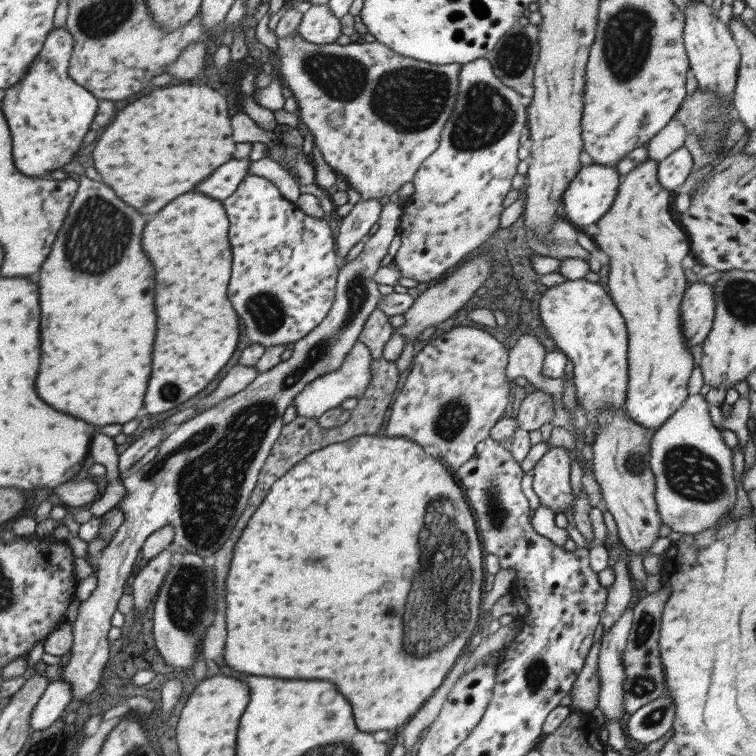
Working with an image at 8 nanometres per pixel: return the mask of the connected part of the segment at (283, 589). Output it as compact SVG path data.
M362 435L310 453L270 488L266 500L254 512L240 540L234 546L230 574L226 578L228 638L224 648L224 660L230 668L238 672L254 674L254 676L330 680L352 704L358 730L362 732L388 730L394 733L396 728L408 723L433 696L434 691L437 691L452 666L466 651L470 639L480 624L485 577L482 573L483 545L479 535L475 515L454 473L440 459L426 452L413 440L408 440L404 436L380 438L375 435Z

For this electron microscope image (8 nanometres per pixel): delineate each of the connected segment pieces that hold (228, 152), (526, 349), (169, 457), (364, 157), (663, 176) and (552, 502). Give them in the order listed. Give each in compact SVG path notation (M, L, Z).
M178 82L176 85L170 87L160 87L155 89L154 92L150 92L148 96L144 98L138 98L136 102L126 105L126 108L122 112L118 112L112 120L112 124L104 130L104 134L98 138L96 146L94 146L94 168L100 172L102 176L102 182L108 184L120 200L124 200L128 206L136 208L138 212L142 214L152 214L152 212L158 212L160 208L164 208L170 200L174 200L176 196L184 194L184 192L190 192L198 182L202 182L204 178L208 178L220 164L224 162L229 162L233 159L234 152L236 150L236 141L233 137L233 128L230 122L230 112L228 112L226 97L224 97L219 91L213 86L209 85L199 85L190 82Z
M524 333L516 345L509 350L509 363L506 369L507 380L513 384L516 378L526 378L528 383L533 384L538 390L551 394L556 414L552 425L568 429L570 414L562 402L562 396L564 396L562 379L548 378L542 374L546 355L544 346L535 336Z
M388 200L382 208L378 220L378 230L370 235L362 252L352 261L341 264L335 289L335 301L328 311L326 318L310 331L308 335L297 340L292 349L292 355L285 361L280 361L270 370L259 375L244 389L223 400L210 410L205 410L193 416L178 427L159 444L156 456L140 467L137 471L121 478L125 488L123 499L116 505L124 513L124 522L118 527L115 536L99 554L97 566L97 586L89 598L82 601L78 608L76 620L68 630L73 634L73 645L70 651L70 662L66 664L61 680L72 685L73 700L87 700L100 684L102 671L110 658L111 643L108 634L112 615L117 611L120 597L124 595L124 583L132 573L132 566L140 554L144 541L154 531L171 524L174 529L173 544L176 548L186 548L186 553L193 552L198 556L213 555L226 542L238 516L244 512L252 490L256 488L258 477L267 456L270 454L274 441L280 436L283 427L283 416L286 409L293 404L294 397L316 377L334 372L344 362L345 355L352 350L361 335L366 320L371 312L377 308L381 298L378 284L374 281L374 274L382 267L381 260L388 254L392 239L399 232L399 224L403 214L402 208Z
M294 31L277 40L280 52L280 76L298 101L298 121L310 128L316 146L335 174L344 176L347 188L355 188L361 199L382 198L412 182L422 162L440 144L442 128L453 113L462 64L430 64L412 60L384 46L381 42L347 45L314 44Z
M686 147L678 148L658 164L658 184L666 190L678 191L693 171L693 158Z
M551 447L533 468L533 489L541 505L550 507L555 514L572 505L575 497L570 485L571 452L564 447Z

